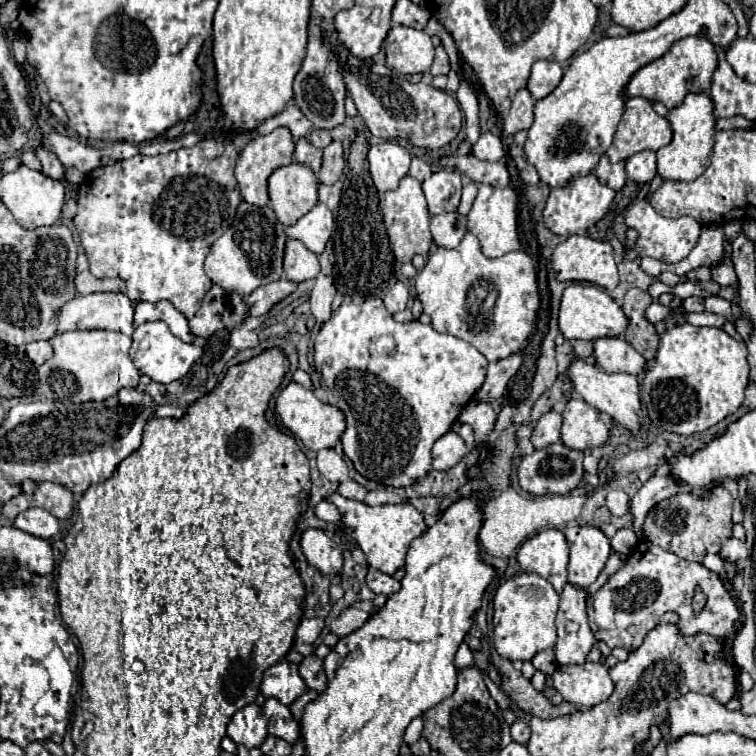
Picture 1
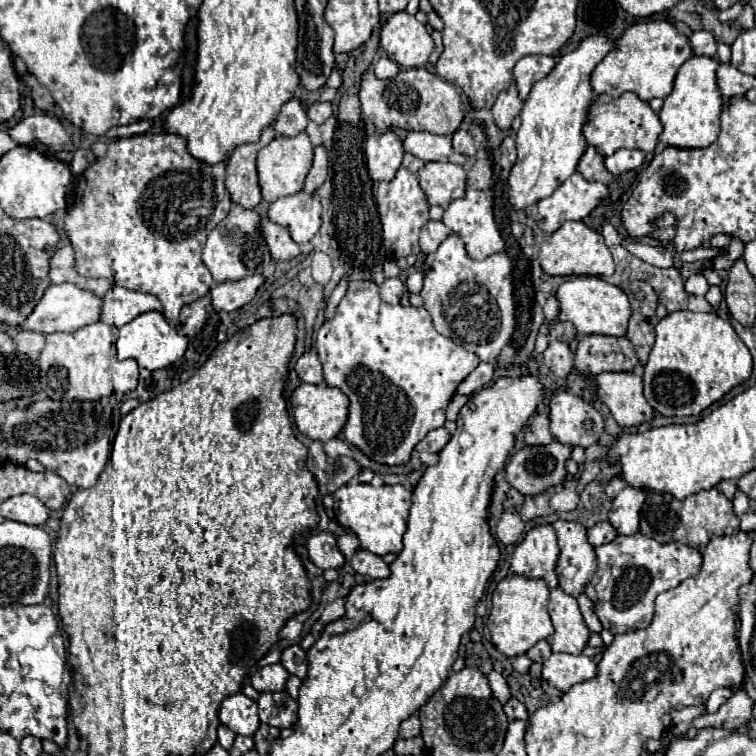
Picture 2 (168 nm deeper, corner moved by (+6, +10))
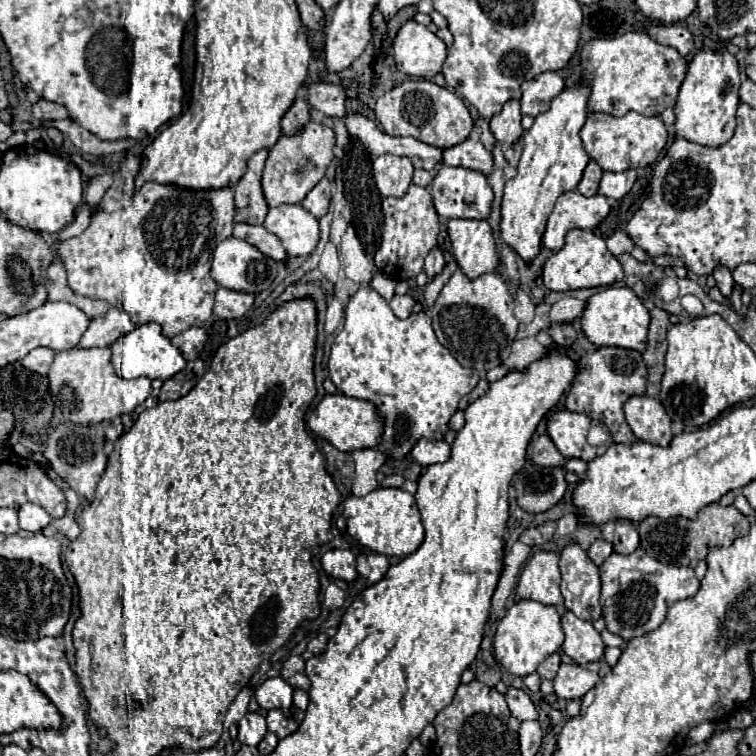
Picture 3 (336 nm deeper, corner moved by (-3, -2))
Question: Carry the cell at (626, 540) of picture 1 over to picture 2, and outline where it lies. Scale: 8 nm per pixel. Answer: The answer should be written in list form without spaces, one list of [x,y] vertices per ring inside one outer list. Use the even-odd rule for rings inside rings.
[[[601,522],[601,524],[595,524],[593,528],[587,530],[587,540],[591,546],[601,546],[601,544],[607,544],[609,540],[613,540],[617,536],[615,528],[609,524],[609,522]]]

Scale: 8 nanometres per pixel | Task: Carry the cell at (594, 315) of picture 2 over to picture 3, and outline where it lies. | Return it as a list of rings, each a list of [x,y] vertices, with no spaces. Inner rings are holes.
[[[604,288],[586,300],[582,312],[582,332],[594,346],[618,346],[642,352],[646,348],[650,314],[630,288]]]

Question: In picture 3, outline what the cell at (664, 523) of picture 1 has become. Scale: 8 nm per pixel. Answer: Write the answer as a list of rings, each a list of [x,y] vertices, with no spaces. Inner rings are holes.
[[[716,502],[704,506],[694,520],[680,518],[680,516],[678,518],[648,516],[638,524],[640,546],[650,556],[666,564],[678,564],[678,566],[690,566],[690,568],[694,568],[698,560],[706,558],[712,546],[730,546],[734,540],[746,536],[748,530],[750,530],[750,522],[744,514],[740,514],[734,506],[720,506]]]

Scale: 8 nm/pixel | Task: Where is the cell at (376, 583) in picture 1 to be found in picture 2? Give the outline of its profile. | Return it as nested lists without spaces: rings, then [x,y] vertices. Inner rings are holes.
[[[357,550],[355,556],[351,558],[351,566],[355,572],[369,576],[371,580],[389,576],[389,566],[383,562],[383,558],[377,554],[371,554],[367,550]]]

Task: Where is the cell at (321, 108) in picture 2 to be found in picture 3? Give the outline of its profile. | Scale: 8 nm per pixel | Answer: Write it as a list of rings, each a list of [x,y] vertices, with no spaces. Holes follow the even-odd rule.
[[[324,82],[310,84],[308,102],[310,102],[310,106],[314,106],[316,110],[320,110],[324,116],[328,116],[332,120],[340,120],[342,116],[346,116],[346,112],[344,112],[346,94],[344,94],[342,86],[324,84]]]

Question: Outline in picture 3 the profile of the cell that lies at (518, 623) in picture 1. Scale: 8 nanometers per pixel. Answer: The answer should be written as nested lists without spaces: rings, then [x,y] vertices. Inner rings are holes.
[[[518,600],[498,622],[498,630],[494,636],[494,656],[510,674],[528,676],[536,672],[538,664],[546,656],[558,652],[562,642],[564,632],[560,626],[560,614],[554,606],[546,606],[534,600]]]

